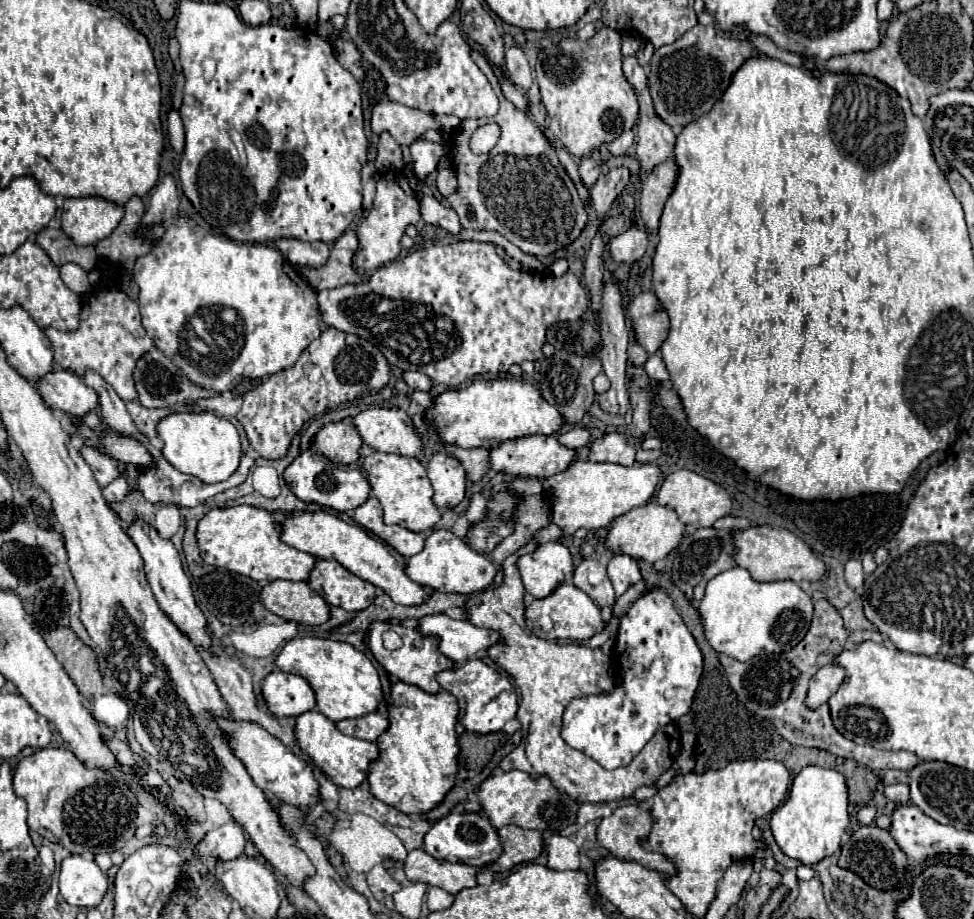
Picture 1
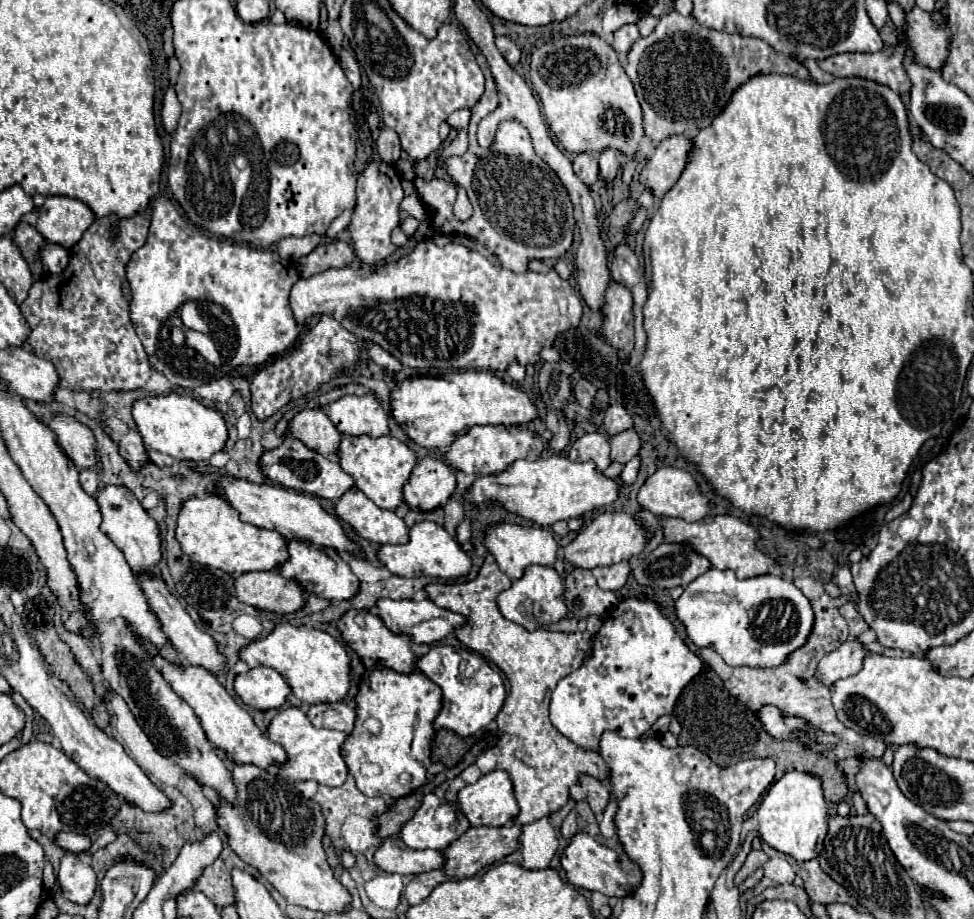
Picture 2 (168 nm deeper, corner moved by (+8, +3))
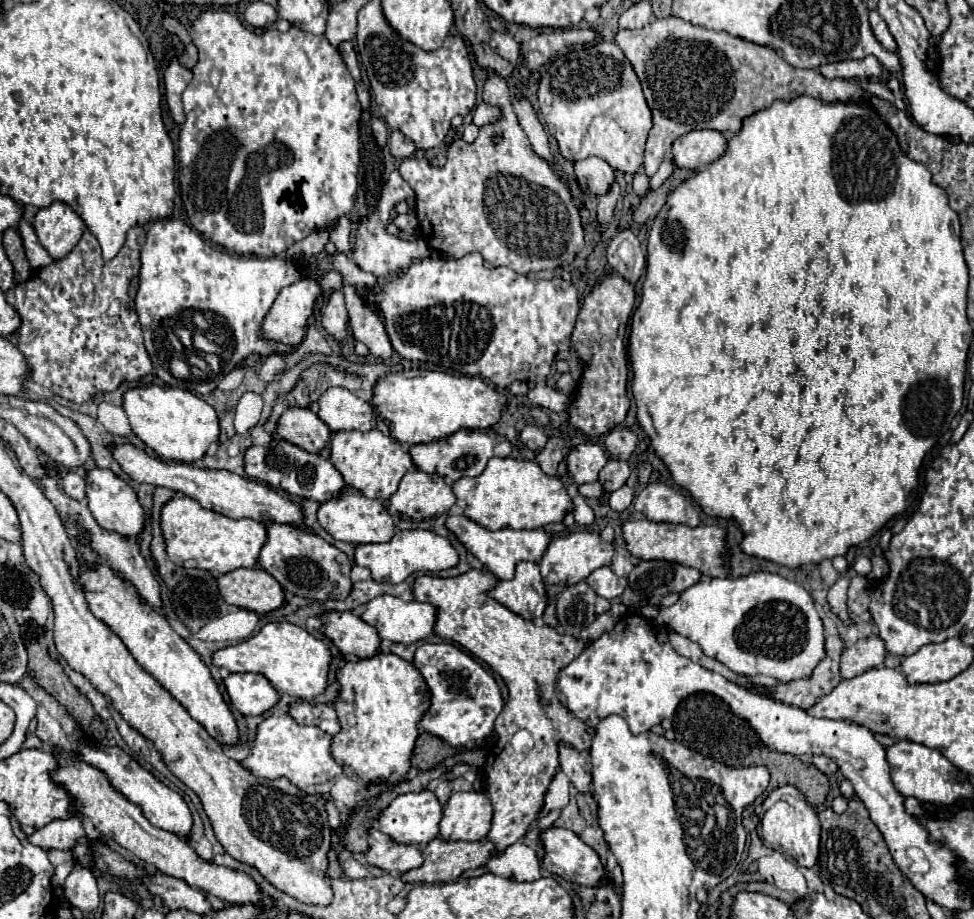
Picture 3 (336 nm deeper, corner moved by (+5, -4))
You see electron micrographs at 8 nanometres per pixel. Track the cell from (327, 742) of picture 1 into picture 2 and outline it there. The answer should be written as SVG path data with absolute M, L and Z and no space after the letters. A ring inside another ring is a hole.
M290 706L278 710L278 714L268 726L268 738L280 744L288 754L288 762L280 768L282 776L288 776L292 780L316 780L318 784L326 786L342 786L346 782L348 768L342 758L342 744L346 742L348 734L338 730L316 728L302 708Z

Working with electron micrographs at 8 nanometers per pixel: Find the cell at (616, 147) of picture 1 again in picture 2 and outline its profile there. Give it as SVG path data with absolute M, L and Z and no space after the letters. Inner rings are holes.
M606 148L606 150L602 150L602 152L598 154L598 160L600 160L600 174L602 174L602 178L604 178L606 182L610 182L610 180L616 176L618 168L620 168L618 152L616 152L614 148Z

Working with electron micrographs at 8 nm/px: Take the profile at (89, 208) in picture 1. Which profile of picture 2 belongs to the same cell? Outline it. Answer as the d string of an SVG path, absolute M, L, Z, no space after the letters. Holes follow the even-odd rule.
M48 196L40 208L36 230L50 242L64 248L72 248L82 232L94 222L94 212L80 200L68 196ZM78 230L78 234L76 234Z

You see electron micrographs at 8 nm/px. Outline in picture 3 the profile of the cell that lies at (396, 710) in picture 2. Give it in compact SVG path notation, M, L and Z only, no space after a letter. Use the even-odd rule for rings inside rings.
M379 651L377 655L367 657L367 659L347 661L343 667L337 669L337 681L341 683L341 691L335 697L335 711L337 711L341 731L335 733L331 741L333 759L337 763L341 761L343 771L353 781L357 781L359 787L365 787L377 781L385 781L391 785L399 783L411 769L411 749L415 747L415 737L419 735L417 723L429 705L429 699L425 697L427 691L423 689L421 673L413 667L413 663L401 659L399 655ZM349 715L355 717L353 725L347 721Z

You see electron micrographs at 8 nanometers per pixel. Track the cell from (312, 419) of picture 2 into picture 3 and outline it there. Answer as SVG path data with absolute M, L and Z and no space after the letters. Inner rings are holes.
M307 407L287 409L279 417L275 433L281 439L309 453L319 453L329 443L329 437L331 437L331 431L327 429L327 425L317 417L317 413L313 413Z

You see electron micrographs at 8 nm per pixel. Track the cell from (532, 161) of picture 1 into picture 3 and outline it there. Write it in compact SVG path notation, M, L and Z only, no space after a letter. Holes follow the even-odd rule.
M489 73L483 87L483 101L497 105L503 109L503 119L491 125L481 127L479 137L473 143L465 143L457 139L449 145L447 163L443 167L433 167L425 157L407 157L399 165L401 177L411 185L417 197L417 219L419 229L429 247L435 251L459 259L467 253L481 253L485 261L491 265L505 265L513 271L527 275L529 271L541 269L557 269L575 259L575 255L583 249L583 223L579 209L575 207L567 185L557 177L557 173L543 161L531 147L523 127L517 121L517 115L511 105L511 93L503 77ZM499 137L499 143L493 139Z

